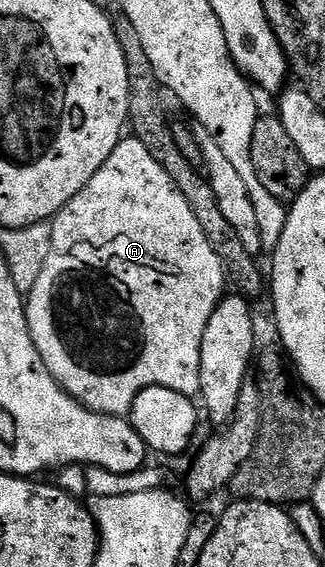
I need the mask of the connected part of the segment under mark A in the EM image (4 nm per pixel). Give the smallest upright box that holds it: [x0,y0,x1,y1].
[24,136,226,415]

